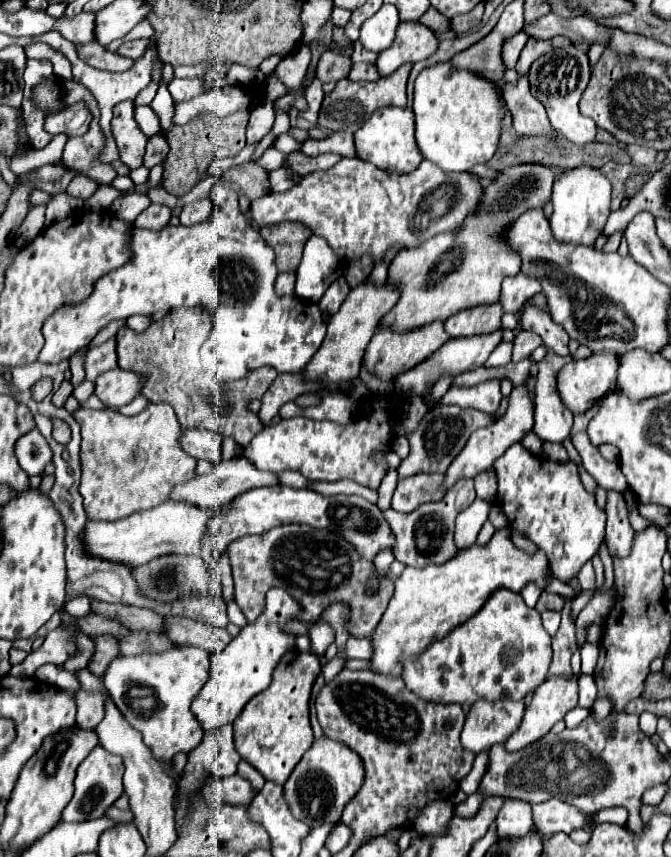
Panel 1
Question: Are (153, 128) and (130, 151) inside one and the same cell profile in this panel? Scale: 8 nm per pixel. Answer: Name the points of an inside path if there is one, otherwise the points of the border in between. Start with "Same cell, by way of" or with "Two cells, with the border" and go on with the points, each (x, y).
Two cells, with the border (136, 106), (134, 109), (134, 119), (137, 121), (138, 127), (149, 138)

